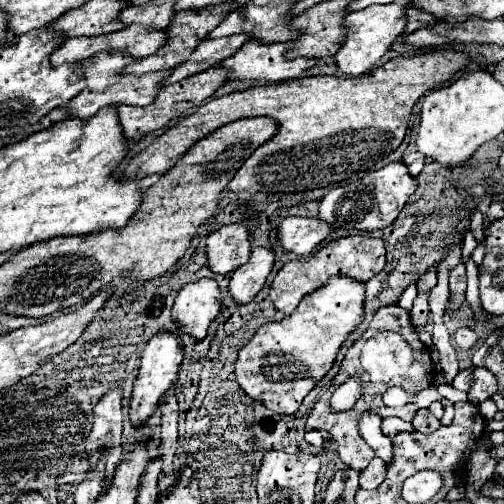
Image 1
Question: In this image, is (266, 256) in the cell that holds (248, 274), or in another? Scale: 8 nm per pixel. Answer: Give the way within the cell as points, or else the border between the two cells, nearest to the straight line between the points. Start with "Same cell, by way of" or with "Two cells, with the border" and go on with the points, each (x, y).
Same cell, by way of (260, 268)

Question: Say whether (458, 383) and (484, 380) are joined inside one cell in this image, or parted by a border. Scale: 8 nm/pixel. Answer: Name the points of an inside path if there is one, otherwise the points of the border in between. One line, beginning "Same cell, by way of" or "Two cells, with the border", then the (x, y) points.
Two cells, with the border (467, 392), (471, 389), (472, 381), (475, 375), (475, 368)

